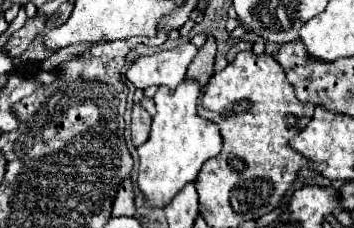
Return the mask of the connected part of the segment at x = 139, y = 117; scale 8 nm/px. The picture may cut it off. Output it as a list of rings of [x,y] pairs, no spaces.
[[[141,103],[133,105],[133,117],[131,117],[131,137],[133,137],[133,145],[139,147],[149,139],[149,131],[151,131],[151,115],[143,109]]]

